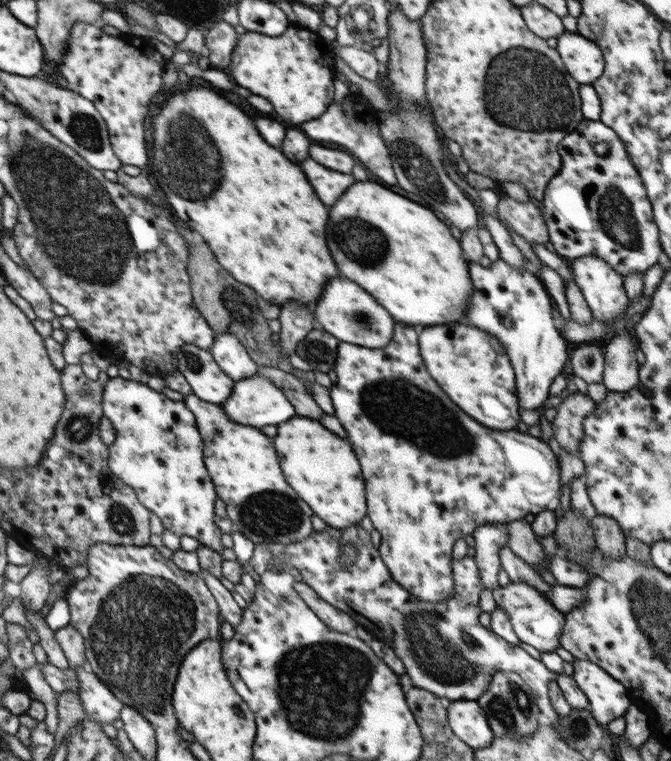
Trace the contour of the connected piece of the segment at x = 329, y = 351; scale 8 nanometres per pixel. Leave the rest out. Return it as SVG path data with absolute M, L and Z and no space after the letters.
M312 330L296 347L295 355L306 360L313 372L325 372L333 375L338 357L339 340L324 332Z

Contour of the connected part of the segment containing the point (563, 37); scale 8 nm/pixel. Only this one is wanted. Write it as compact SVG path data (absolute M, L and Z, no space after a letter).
M565 30L552 43L566 70L581 85L592 85L604 72L605 62L601 48L588 37Z

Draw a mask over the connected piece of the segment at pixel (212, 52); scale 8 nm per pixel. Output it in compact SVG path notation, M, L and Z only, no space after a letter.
M223 20L209 28L205 32L206 48L209 50L205 65L216 69L226 68L232 60L239 37L234 27Z

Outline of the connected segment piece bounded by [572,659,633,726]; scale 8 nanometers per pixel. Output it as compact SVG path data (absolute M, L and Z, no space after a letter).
M575 659L572 664L574 680L587 696L588 709L600 724L606 726L612 720L625 716L633 703L619 680L592 661Z

